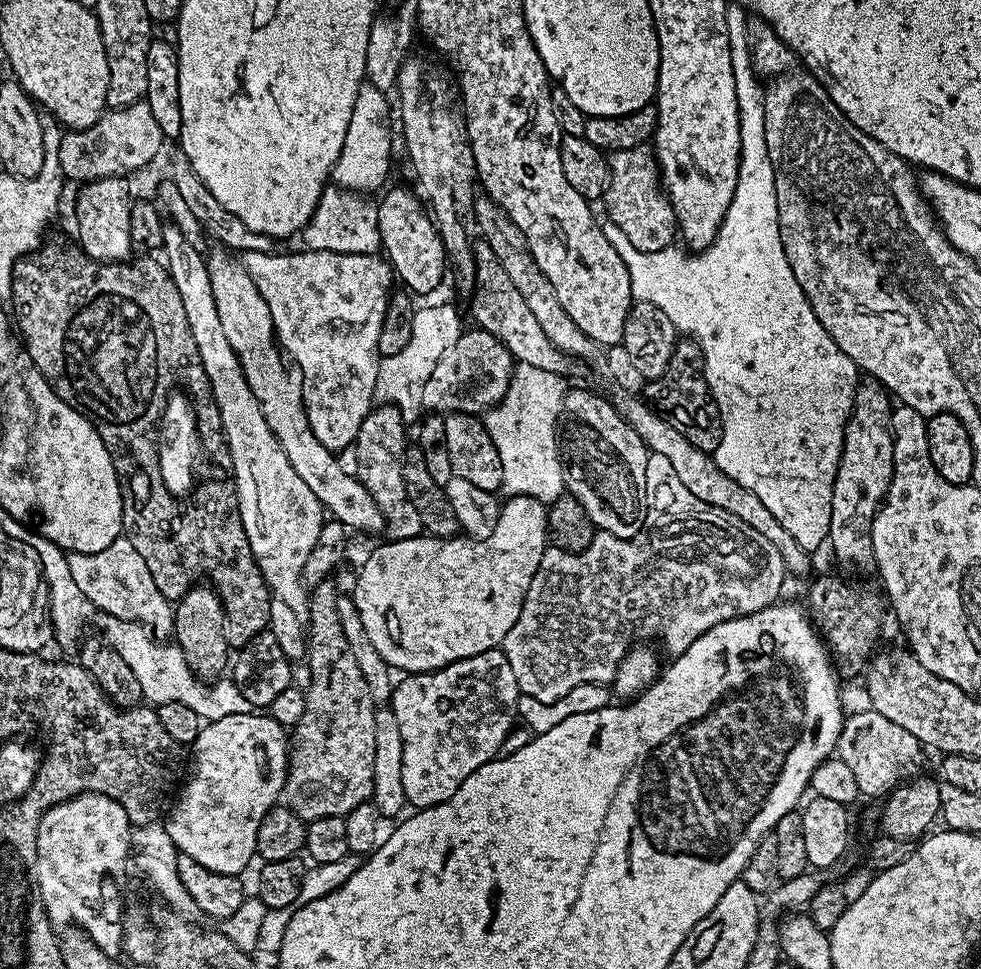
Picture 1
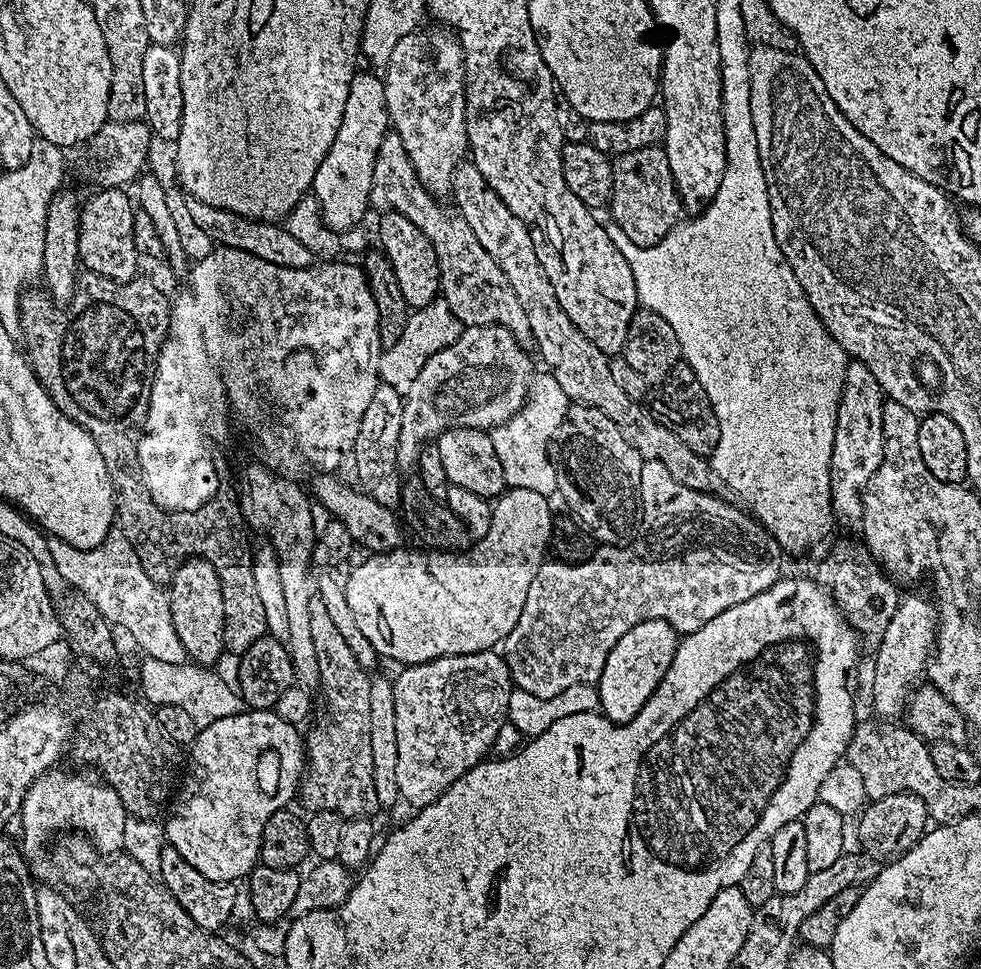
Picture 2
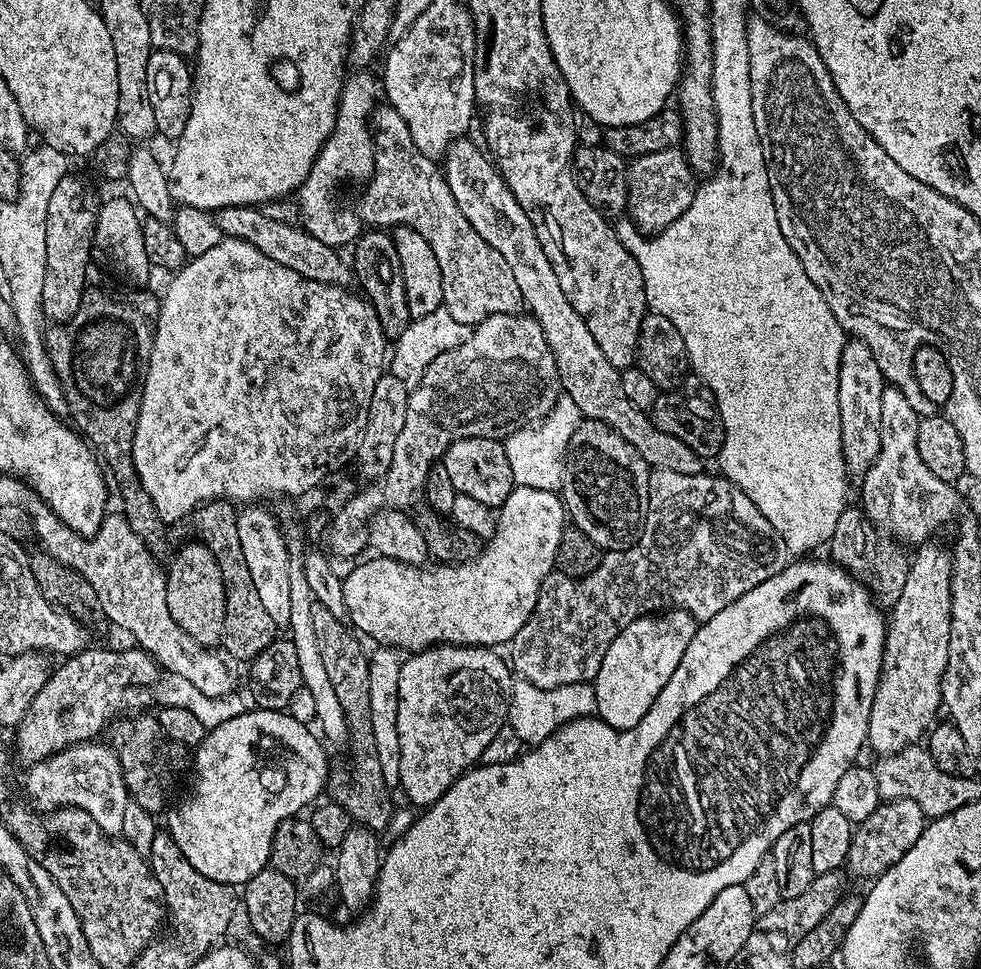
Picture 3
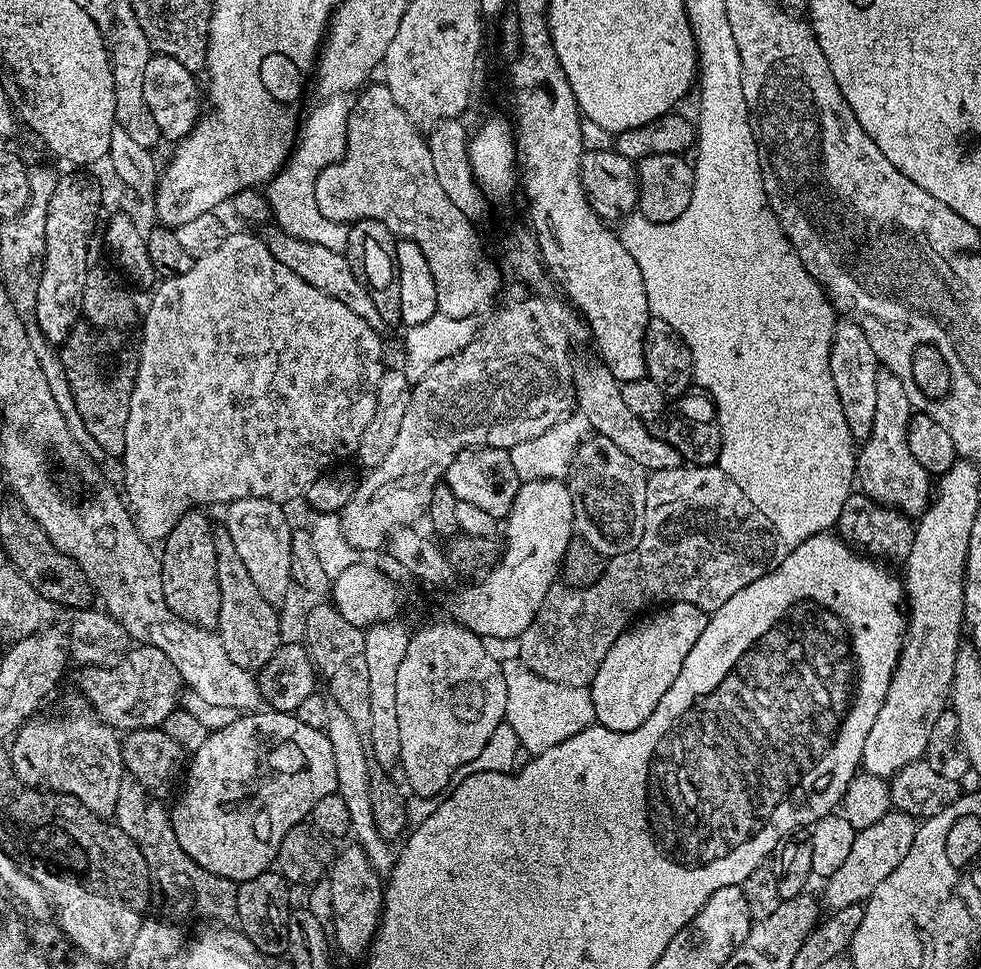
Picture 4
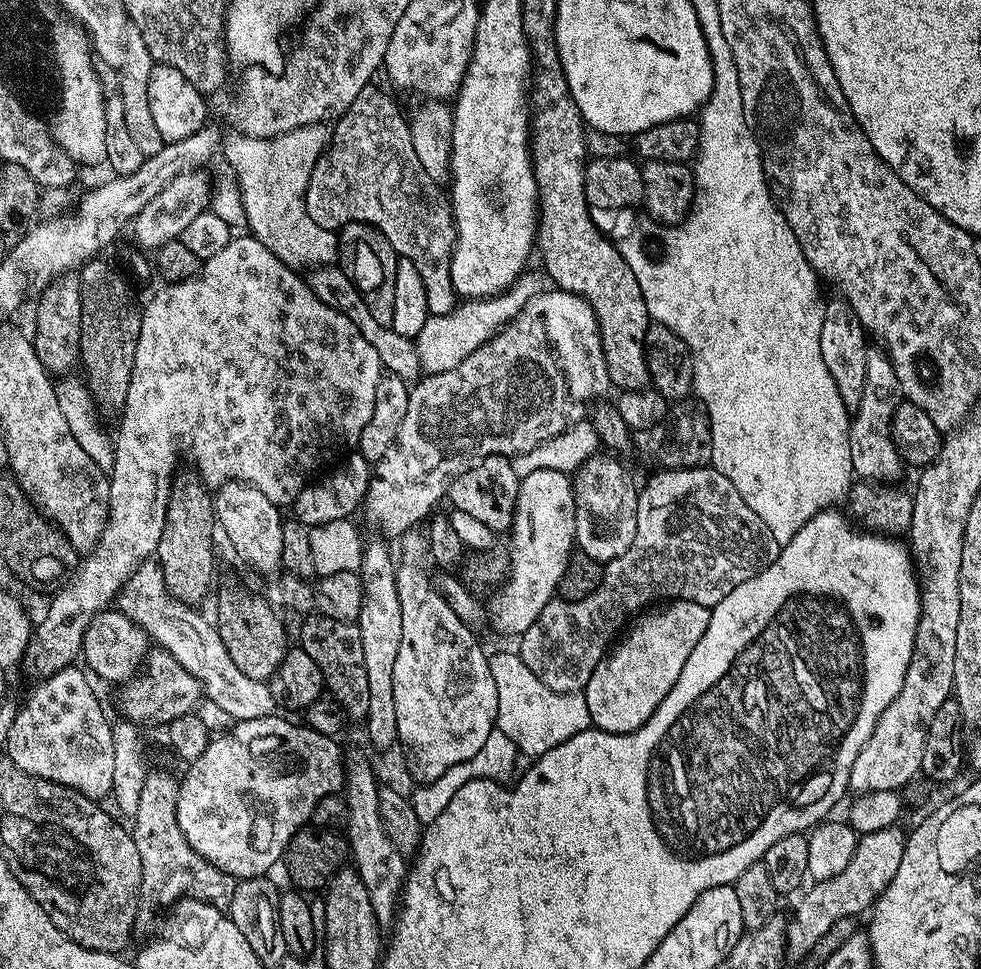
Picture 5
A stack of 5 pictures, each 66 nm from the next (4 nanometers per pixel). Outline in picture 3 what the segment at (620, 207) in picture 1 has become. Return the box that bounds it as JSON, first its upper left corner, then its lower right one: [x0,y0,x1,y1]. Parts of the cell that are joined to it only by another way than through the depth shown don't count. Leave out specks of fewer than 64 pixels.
[626,147,698,234]

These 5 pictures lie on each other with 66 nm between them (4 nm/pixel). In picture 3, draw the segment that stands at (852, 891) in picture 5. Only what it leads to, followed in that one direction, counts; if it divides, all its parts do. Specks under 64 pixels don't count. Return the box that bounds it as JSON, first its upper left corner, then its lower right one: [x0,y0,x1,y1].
[846,800,925,881]

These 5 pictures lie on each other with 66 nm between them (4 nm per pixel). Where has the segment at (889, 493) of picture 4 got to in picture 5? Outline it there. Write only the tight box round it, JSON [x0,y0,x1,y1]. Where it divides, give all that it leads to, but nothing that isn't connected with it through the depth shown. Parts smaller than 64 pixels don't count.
[848,350,902,482]

